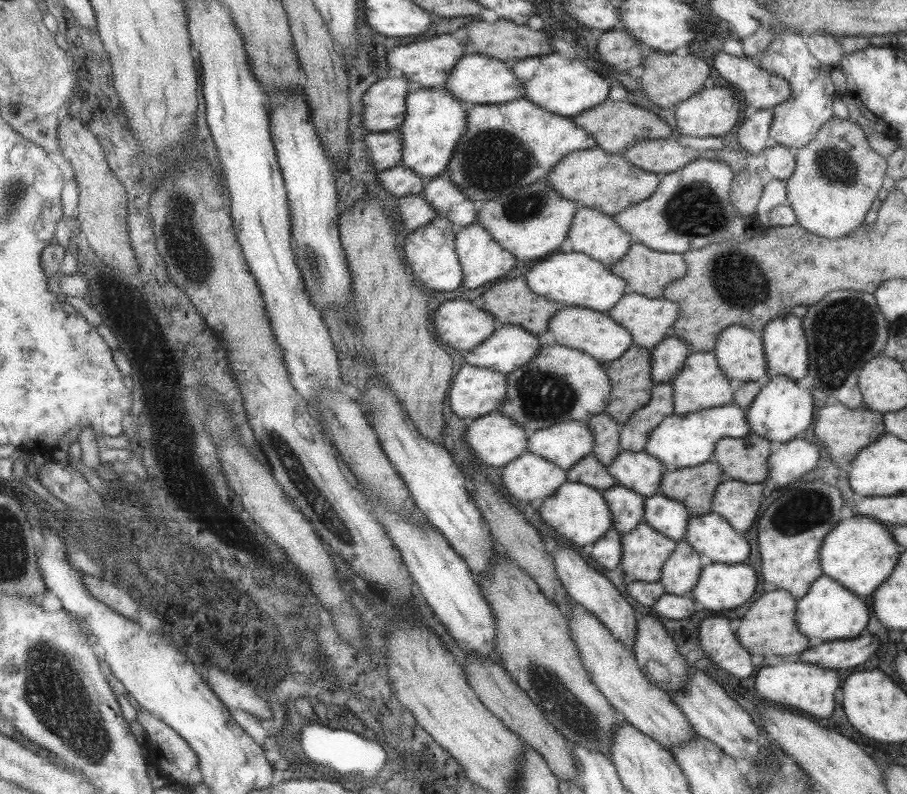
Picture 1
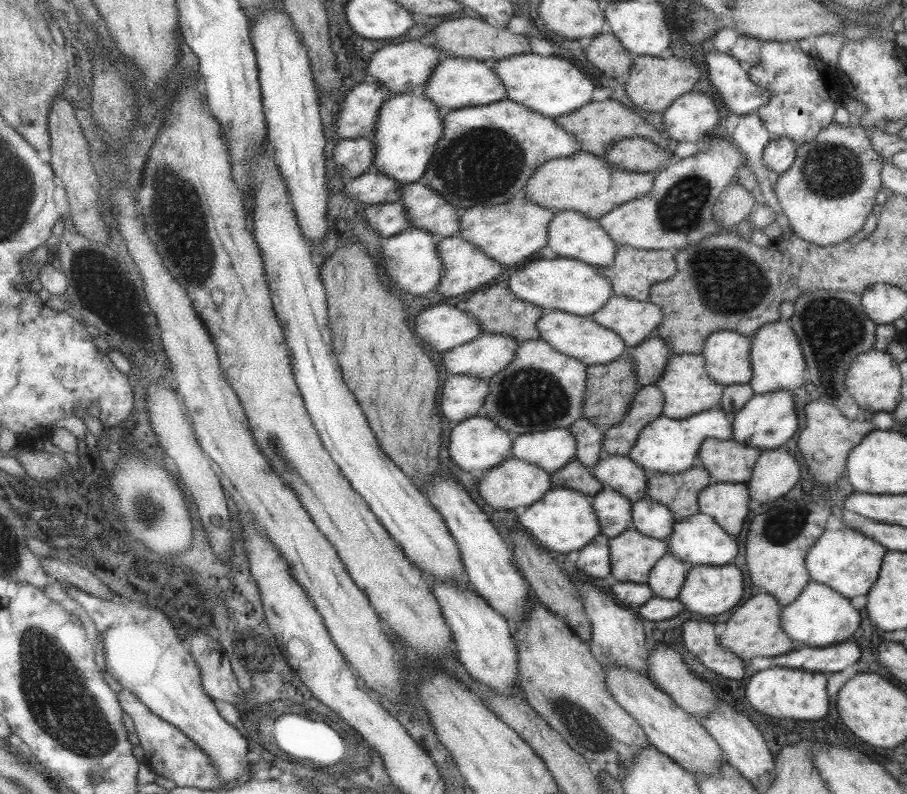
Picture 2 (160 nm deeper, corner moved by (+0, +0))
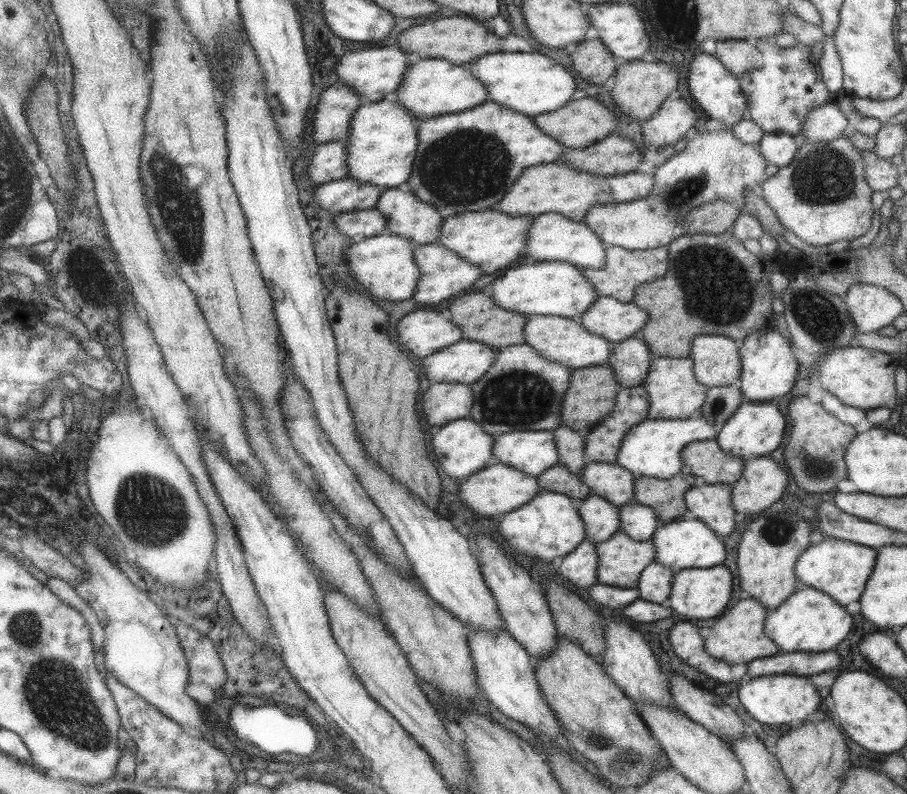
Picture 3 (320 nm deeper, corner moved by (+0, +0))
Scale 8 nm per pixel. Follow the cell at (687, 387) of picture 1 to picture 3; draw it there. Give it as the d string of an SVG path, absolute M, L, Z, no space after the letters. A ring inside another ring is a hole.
M653 357L647 374L640 384L647 392L647 419L685 419L699 412L708 387L699 384L693 376L693 361L687 358Z

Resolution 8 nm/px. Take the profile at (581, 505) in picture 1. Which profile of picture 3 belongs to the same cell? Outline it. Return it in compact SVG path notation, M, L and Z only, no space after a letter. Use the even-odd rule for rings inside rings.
M540 491L511 512L506 512L498 520L497 530L501 540L507 542L509 550L515 554L537 558L543 562L557 561L569 554L581 541L584 540L584 528L579 513L577 501L559 492Z

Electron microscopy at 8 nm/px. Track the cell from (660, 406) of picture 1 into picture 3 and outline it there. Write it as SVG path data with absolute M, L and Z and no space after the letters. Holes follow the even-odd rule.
M641 385L620 387L609 416L591 427L584 436L586 461L613 463L624 432L647 419L647 409L647 392Z

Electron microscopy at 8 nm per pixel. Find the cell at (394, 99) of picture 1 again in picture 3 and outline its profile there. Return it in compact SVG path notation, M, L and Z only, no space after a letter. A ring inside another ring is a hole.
M339 82L322 92L311 116L313 141L319 145L345 140L351 115L362 102L352 88Z

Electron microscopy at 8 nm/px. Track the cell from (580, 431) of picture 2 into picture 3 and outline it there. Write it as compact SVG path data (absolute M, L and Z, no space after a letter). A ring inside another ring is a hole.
M563 425L551 431L560 464L567 469L569 474L581 474L587 462L584 456L584 436L571 427Z

